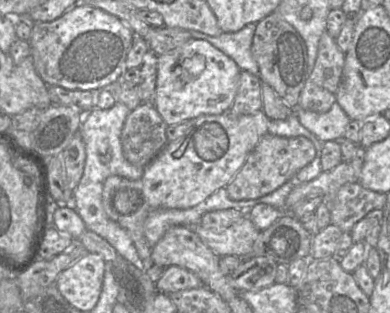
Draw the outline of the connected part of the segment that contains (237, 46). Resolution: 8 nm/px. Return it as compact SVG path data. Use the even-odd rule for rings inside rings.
M248 24L236 32L222 33L220 36L211 36L195 30L189 30L189 32L192 35L191 38L208 41L232 58L241 71L248 71L257 75L258 65L251 53L255 28L256 24Z

